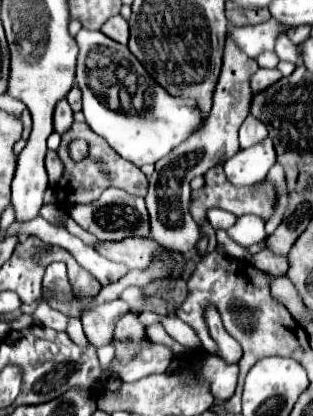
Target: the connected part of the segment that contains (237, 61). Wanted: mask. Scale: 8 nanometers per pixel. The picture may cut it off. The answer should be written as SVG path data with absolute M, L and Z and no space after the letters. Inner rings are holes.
M231 41L225 45L225 55L223 55L223 67L221 75L213 93L213 107L211 113L197 133L193 133L179 149L173 149L167 157L157 161L154 165L144 165L141 171L149 177L149 193L145 197L147 201L147 211L149 211L149 221L151 221L151 235L153 239L167 247L175 249L181 253L187 253L189 249L195 249L201 235L199 227L193 221L189 207L191 207L191 179L197 175L205 175L209 169L215 165L227 161L239 151L239 141L237 141L237 131L241 121L249 115L249 103L251 103L251 87L249 87L249 77L259 69L255 59L249 59L247 55L239 53Z

